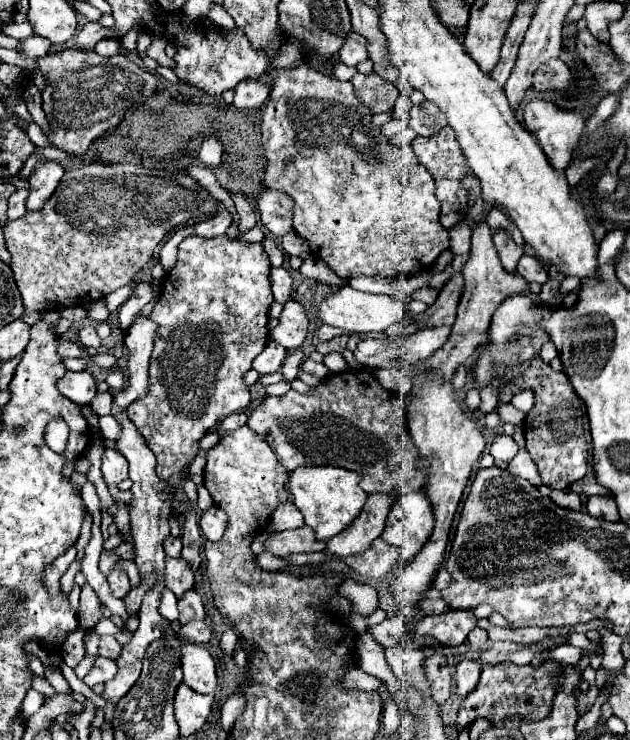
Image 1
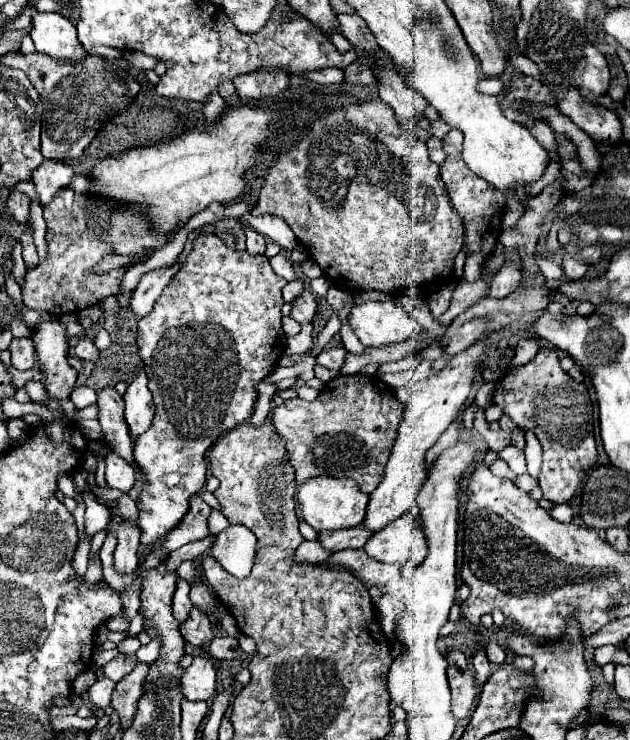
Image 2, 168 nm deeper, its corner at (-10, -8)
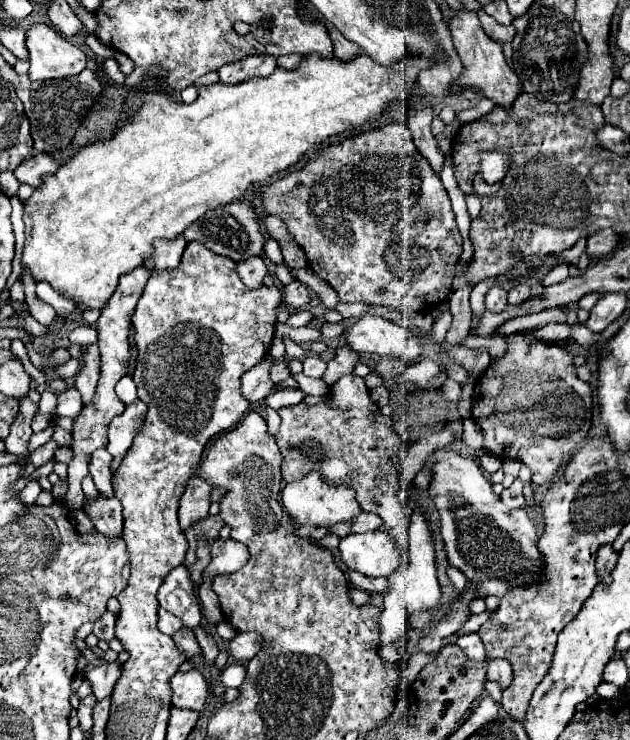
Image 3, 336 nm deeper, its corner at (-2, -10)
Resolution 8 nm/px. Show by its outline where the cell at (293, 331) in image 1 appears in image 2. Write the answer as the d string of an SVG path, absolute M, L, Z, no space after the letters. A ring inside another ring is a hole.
M304 289L302 295L292 301L292 313L290 313L290 317L294 321L298 321L298 323L310 323L314 313L316 313L316 299L314 299L310 289Z

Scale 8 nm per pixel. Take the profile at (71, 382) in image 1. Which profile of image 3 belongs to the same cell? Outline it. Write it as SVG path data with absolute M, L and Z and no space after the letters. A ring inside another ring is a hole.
M70 387L58 395L58 407L56 407L58 417L72 417L74 419L80 415L80 411L82 411L82 399L74 387Z

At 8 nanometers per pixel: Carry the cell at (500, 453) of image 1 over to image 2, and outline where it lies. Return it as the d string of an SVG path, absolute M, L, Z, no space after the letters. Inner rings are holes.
M508 445L508 447L504 447L500 453L500 459L504 459L506 463L508 463L508 467L516 473L516 475L522 475L524 471L526 471L526 461L524 461L524 453L522 451L518 451L516 447L512 447L512 445Z

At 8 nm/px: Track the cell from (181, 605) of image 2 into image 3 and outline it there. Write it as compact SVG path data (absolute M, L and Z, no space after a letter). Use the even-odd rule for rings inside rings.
M162 607L158 609L158 629L166 635L174 635L178 629L182 627L182 621L174 615L170 615L168 611L164 611Z

